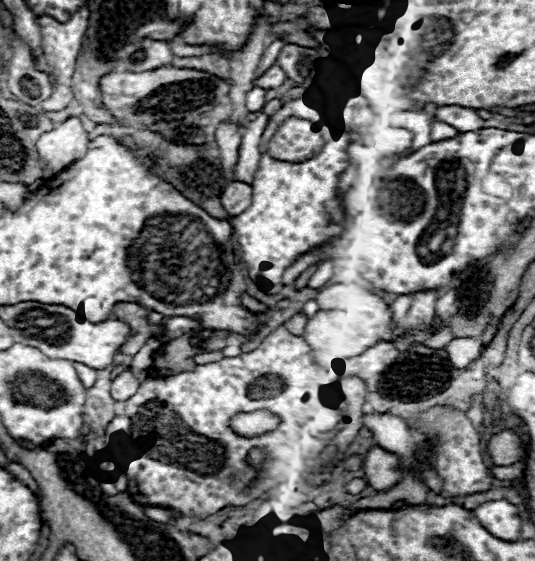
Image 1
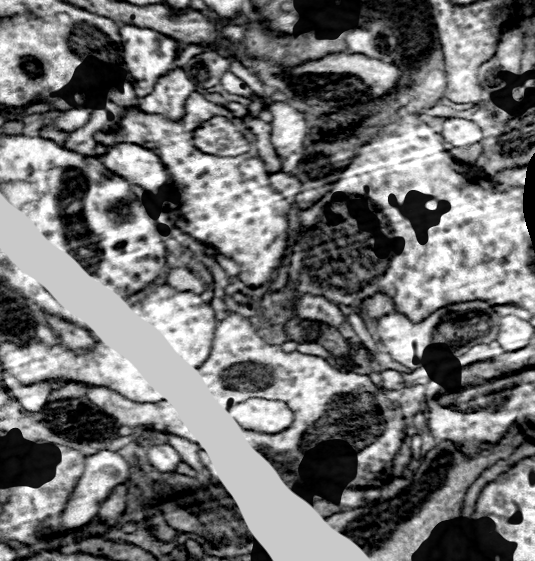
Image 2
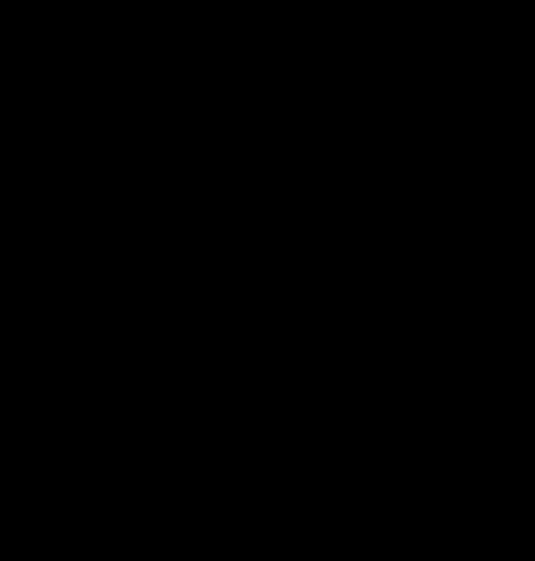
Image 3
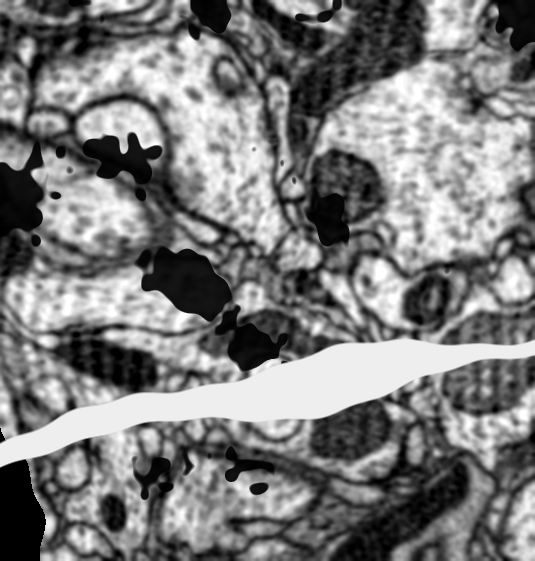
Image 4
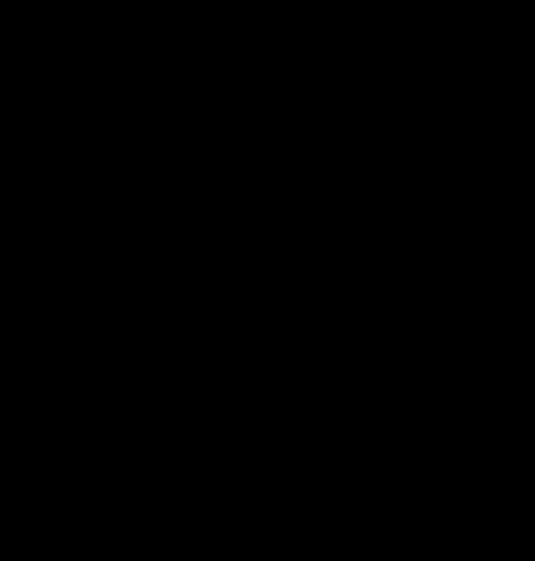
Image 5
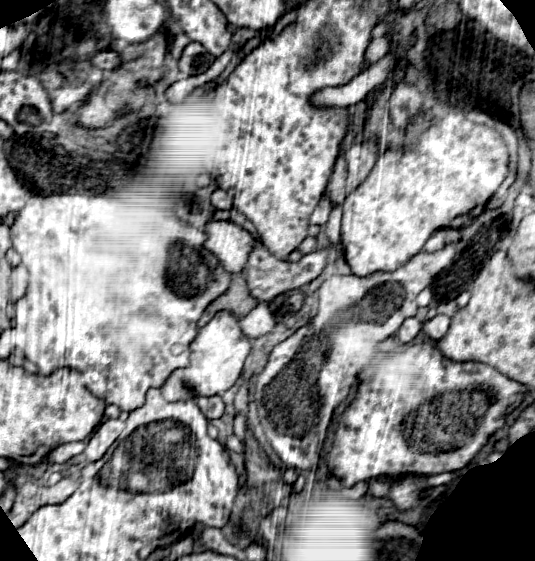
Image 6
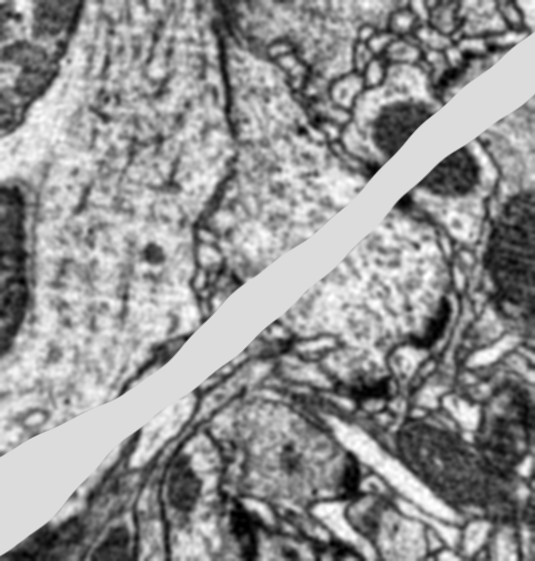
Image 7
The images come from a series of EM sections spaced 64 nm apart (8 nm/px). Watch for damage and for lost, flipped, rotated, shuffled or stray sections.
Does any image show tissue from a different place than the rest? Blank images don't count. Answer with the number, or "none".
7

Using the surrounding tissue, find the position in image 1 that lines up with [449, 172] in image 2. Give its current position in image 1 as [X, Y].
[71, 182]

